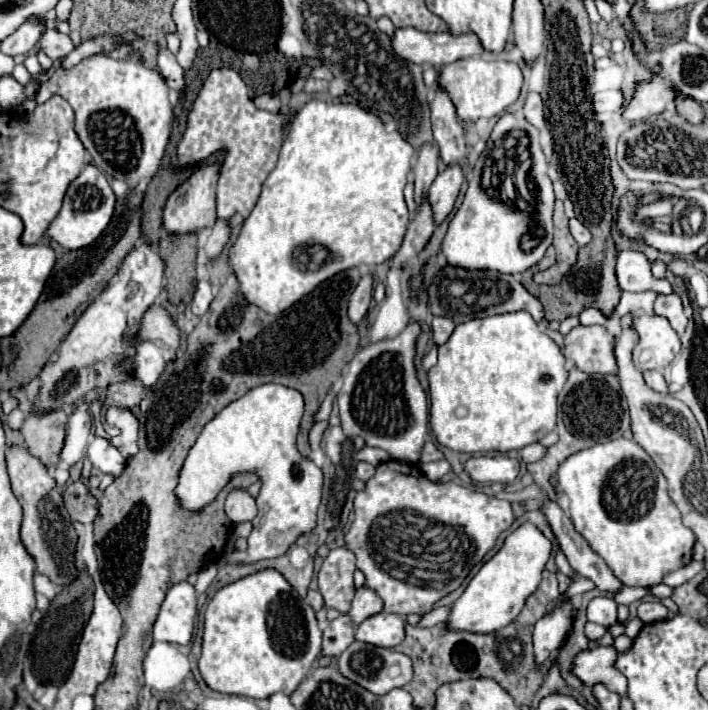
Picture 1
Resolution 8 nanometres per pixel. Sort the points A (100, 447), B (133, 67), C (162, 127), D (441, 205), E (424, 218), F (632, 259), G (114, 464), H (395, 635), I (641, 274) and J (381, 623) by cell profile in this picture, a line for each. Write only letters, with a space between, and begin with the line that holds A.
A G
B C
D
E
F I
H J

